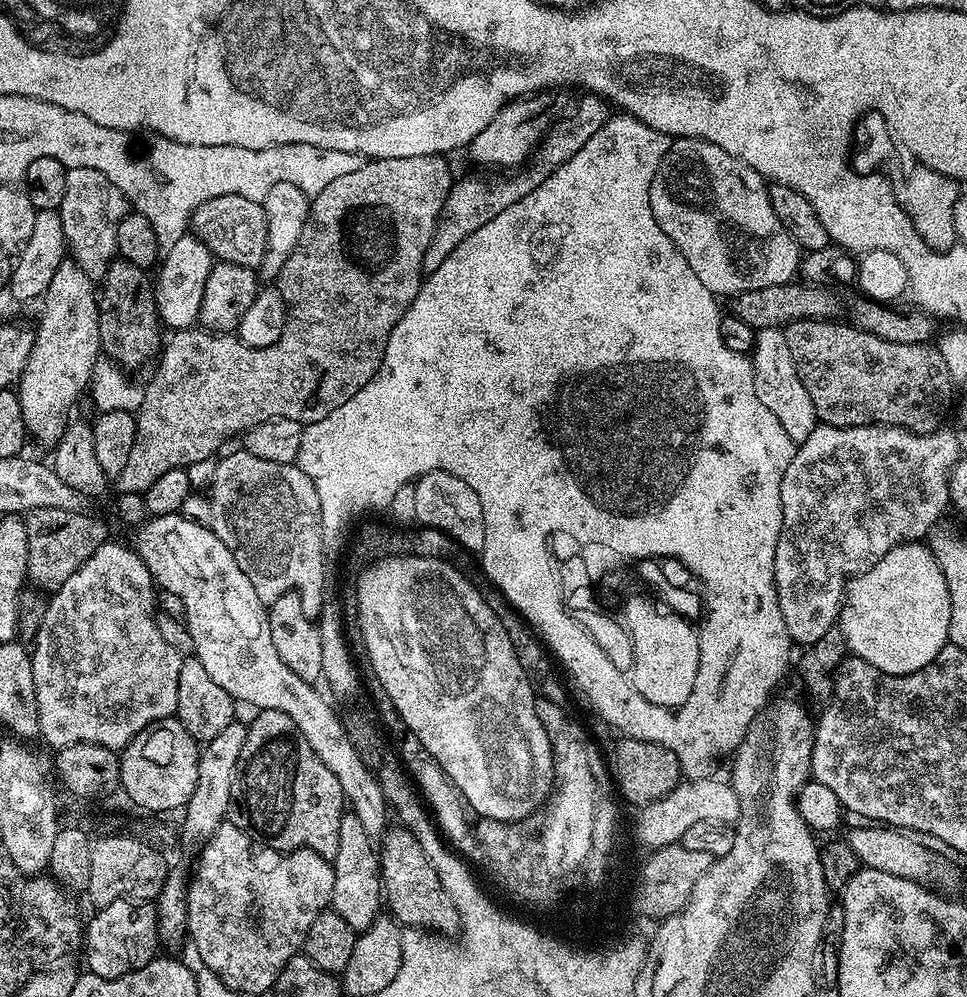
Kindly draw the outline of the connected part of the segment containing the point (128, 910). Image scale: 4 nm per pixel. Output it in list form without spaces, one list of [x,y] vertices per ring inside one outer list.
[[[119,900],[110,902],[105,908],[96,908],[93,913],[82,936],[82,953],[88,959],[87,971],[102,978],[122,978],[122,974],[142,970],[142,966],[157,959],[156,948],[161,947],[161,942],[156,909],[151,903]]]

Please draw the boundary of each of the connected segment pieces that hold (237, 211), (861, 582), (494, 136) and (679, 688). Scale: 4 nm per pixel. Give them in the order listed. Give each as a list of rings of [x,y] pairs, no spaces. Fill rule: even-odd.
[[[222,194],[202,202],[190,217],[191,235],[198,237],[212,251],[217,261],[259,269],[268,249],[266,214],[259,200],[242,198],[242,194]]]
[[[924,542],[899,544],[885,554],[869,572],[853,576],[844,591],[844,605],[840,608],[838,627],[842,630],[849,653],[862,662],[870,662],[886,674],[914,674],[930,662],[949,643],[950,630],[950,590],[946,574],[932,553],[931,547]]]
[[[533,94],[519,100],[512,100],[496,115],[494,122],[478,134],[468,145],[467,155],[472,155],[476,164],[485,164],[488,170],[516,170],[540,147],[541,140],[548,135],[554,123],[552,100],[548,94]]]
[[[649,597],[630,599],[622,611],[632,625],[634,637],[637,669],[630,674],[632,684],[658,707],[686,702],[693,692],[698,670],[698,638],[689,631],[689,625],[676,617],[662,616]]]

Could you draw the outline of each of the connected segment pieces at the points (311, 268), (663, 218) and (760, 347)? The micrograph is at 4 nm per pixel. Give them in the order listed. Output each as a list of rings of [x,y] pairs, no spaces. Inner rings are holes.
[[[422,154],[414,158],[378,158],[377,160],[368,158],[358,170],[345,174],[343,178],[337,178],[335,182],[330,182],[330,186],[326,186],[326,190],[311,197],[302,238],[298,238],[297,248],[292,251],[290,258],[286,258],[278,277],[278,287],[286,302],[288,313],[282,338],[278,338],[278,342],[274,342],[274,346],[251,348],[243,344],[239,338],[209,332],[199,326],[181,328],[173,331],[169,335],[172,336],[169,340],[167,337],[158,356],[160,365],[156,368],[156,377],[149,382],[148,389],[146,387],[143,389],[140,407],[135,413],[136,433],[134,434],[134,447],[130,450],[130,459],[127,460],[122,474],[118,474],[114,478],[114,488],[116,484],[117,493],[138,492],[142,494],[150,486],[154,486],[154,482],[158,482],[158,478],[162,478],[162,474],[167,474],[169,470],[175,468],[186,470],[194,462],[212,460],[221,451],[219,448],[231,436],[239,437],[241,433],[249,432],[251,428],[267,420],[290,418],[303,425],[318,422],[322,418],[326,418],[326,414],[330,414],[330,410],[338,410],[338,406],[342,406],[342,402],[350,402],[350,398],[354,398],[354,394],[358,394],[358,390],[362,390],[362,386],[366,386],[366,382],[370,382],[370,378],[374,378],[374,374],[380,369],[386,342],[390,338],[394,326],[402,318],[402,314],[406,314],[410,302],[414,302],[422,283],[422,277],[426,272],[424,267],[426,250],[434,238],[434,230],[438,218],[442,214],[442,206],[454,183],[454,175],[452,176],[452,172],[444,160],[447,159],[440,154],[434,156]]]
[[[672,140],[672,148],[660,159],[654,182],[650,186],[650,206],[658,226],[682,250],[682,258],[690,262],[690,270],[698,274],[702,286],[717,298],[735,298],[739,292],[762,290],[762,286],[787,284],[800,264],[802,250],[790,238],[786,226],[778,222],[774,206],[770,206],[769,185],[750,166],[738,162],[722,146],[705,140]]]
[[[762,328],[756,333],[756,345],[750,353],[754,370],[754,390],[762,401],[778,418],[782,430],[790,434],[793,445],[799,446],[816,429],[818,423],[814,402],[810,402],[810,394],[806,394],[806,386],[802,386],[802,378],[798,378],[798,370],[794,366],[794,358],[790,354],[790,346],[786,346],[783,331],[778,328]]]

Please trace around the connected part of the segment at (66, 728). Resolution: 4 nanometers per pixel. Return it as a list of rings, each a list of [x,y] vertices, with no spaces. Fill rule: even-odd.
[[[105,542],[94,550],[94,554],[90,554],[90,558],[86,558],[86,562],[82,562],[82,566],[78,566],[78,570],[74,570],[74,574],[70,574],[70,578],[66,578],[66,582],[62,582],[60,588],[51,593],[50,599],[47,601],[45,617],[42,618],[41,628],[31,645],[30,655],[32,657],[32,669],[34,670],[34,694],[38,698],[40,736],[52,747],[52,750],[59,750],[75,744],[97,744],[98,746],[123,750],[127,748],[138,733],[146,730],[146,726],[164,720],[167,716],[176,715],[178,670],[182,657],[173,646],[170,646],[162,638],[158,632],[158,627],[155,625],[155,618],[158,613],[156,607],[157,591],[158,588],[152,579],[150,570],[144,565],[142,558],[135,550],[129,545],[127,548],[124,544]]]

